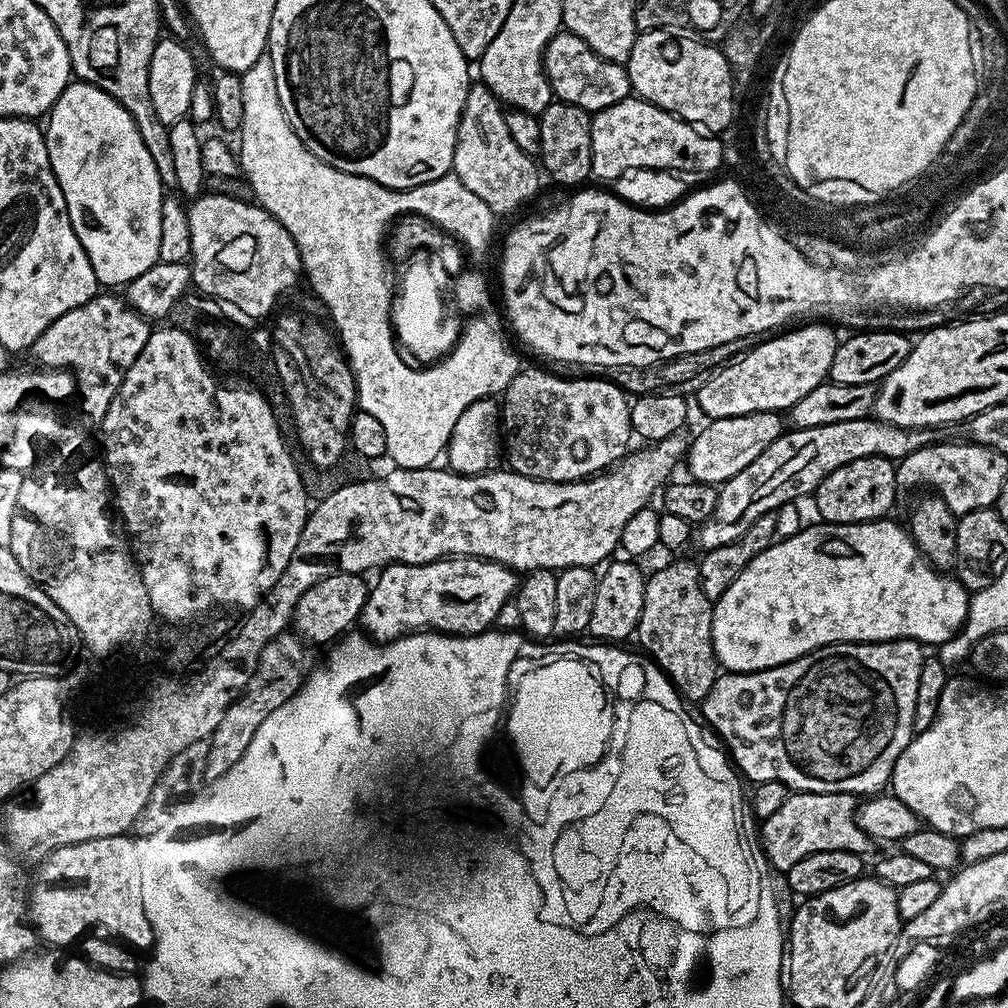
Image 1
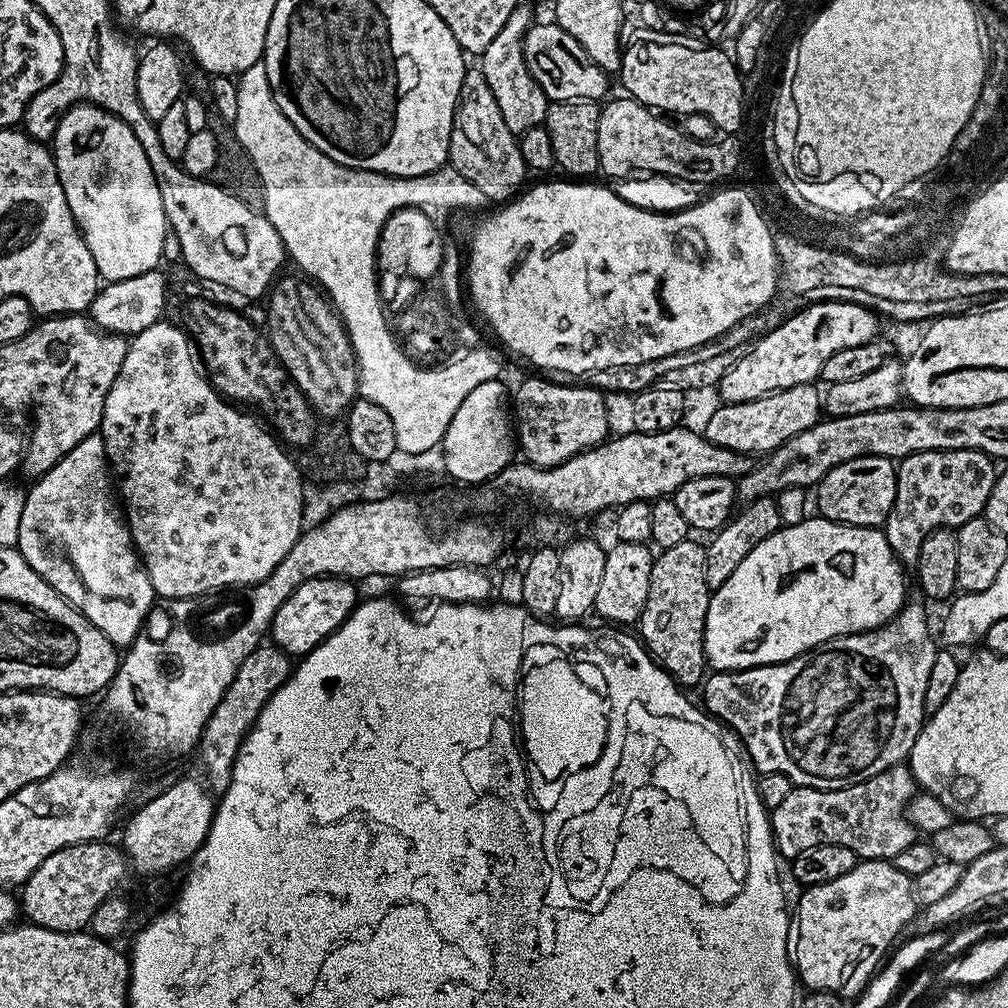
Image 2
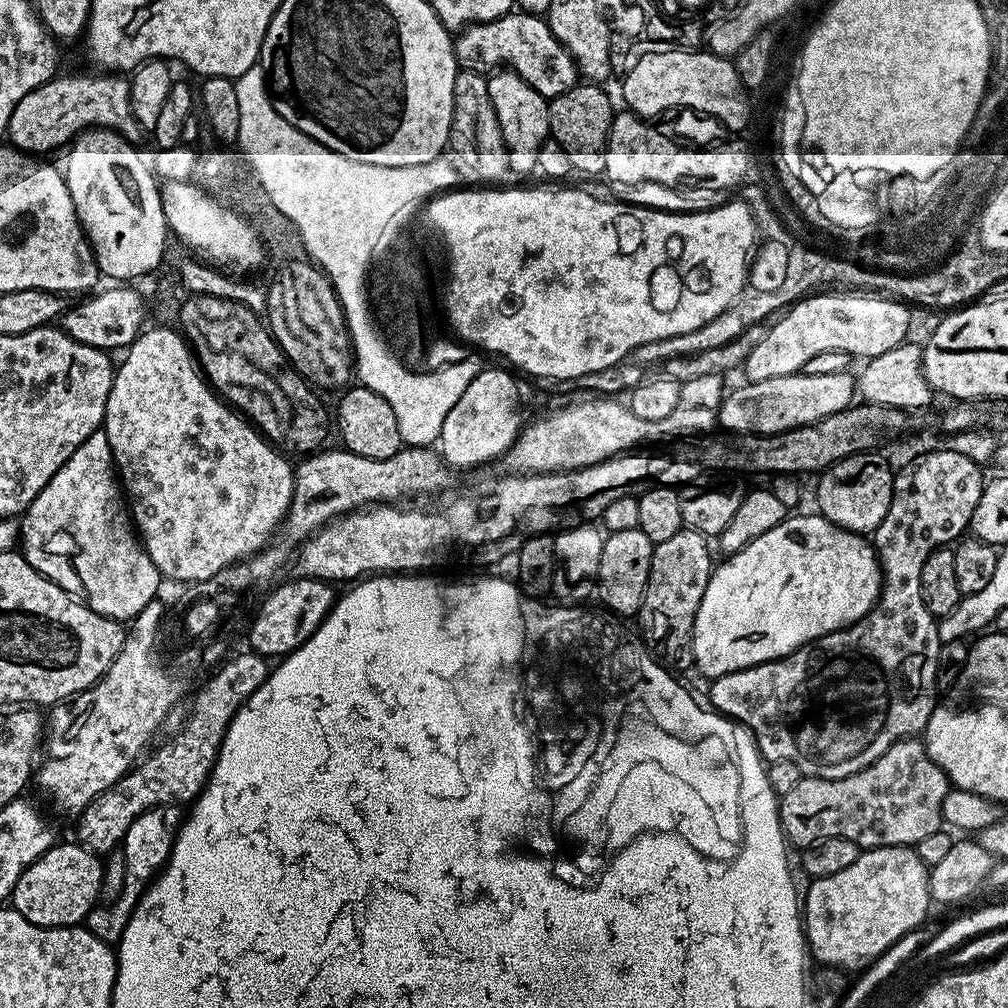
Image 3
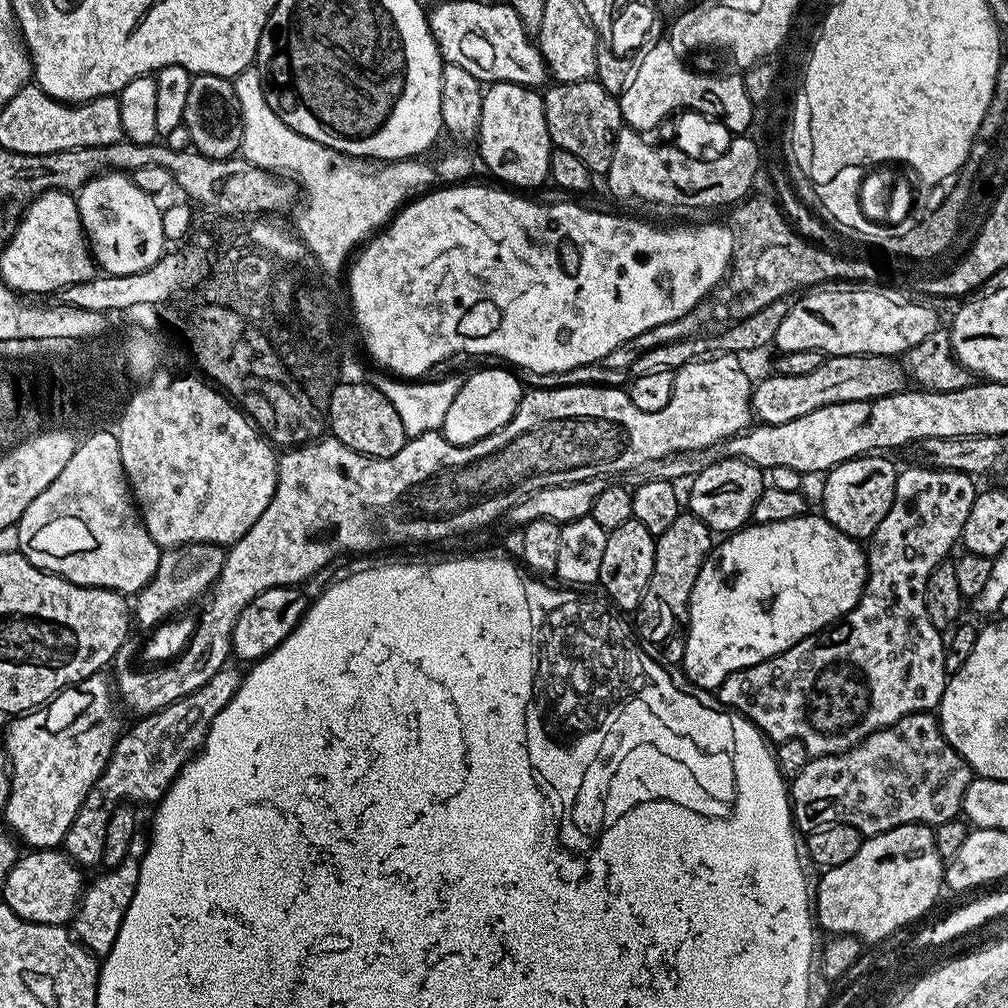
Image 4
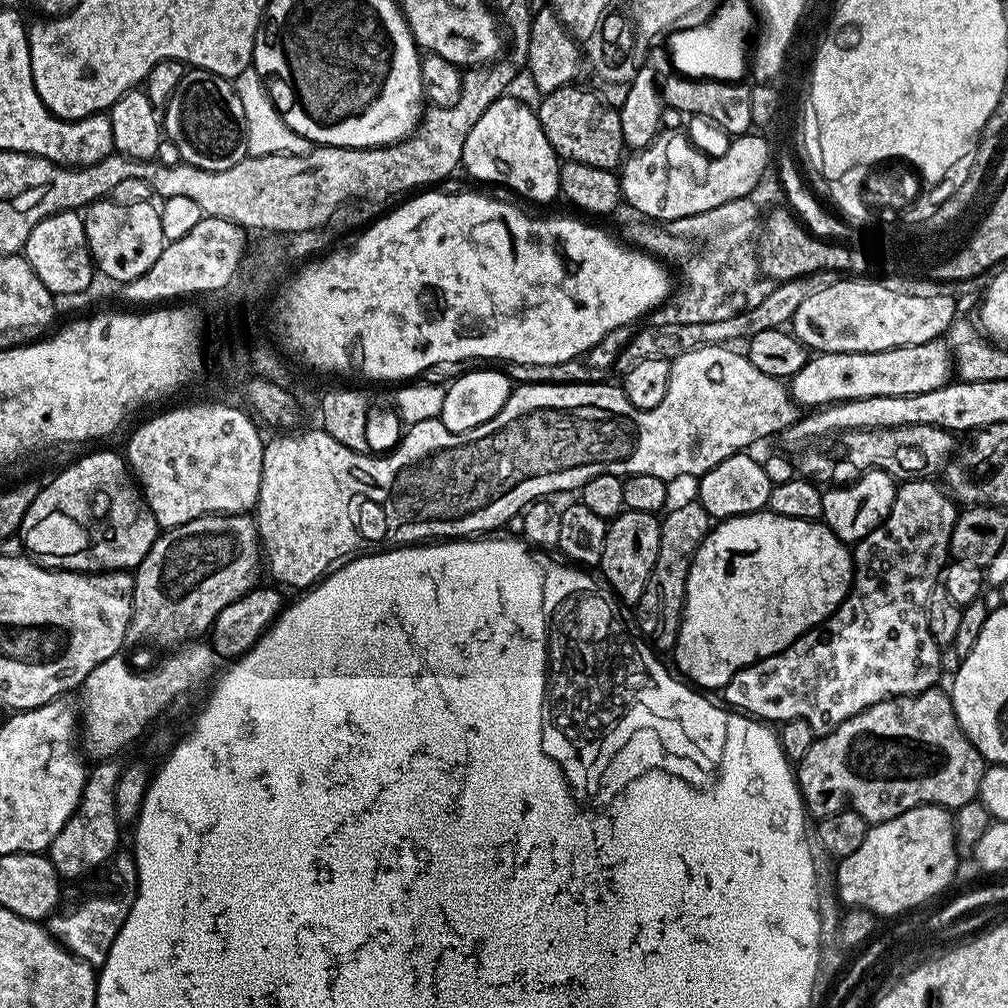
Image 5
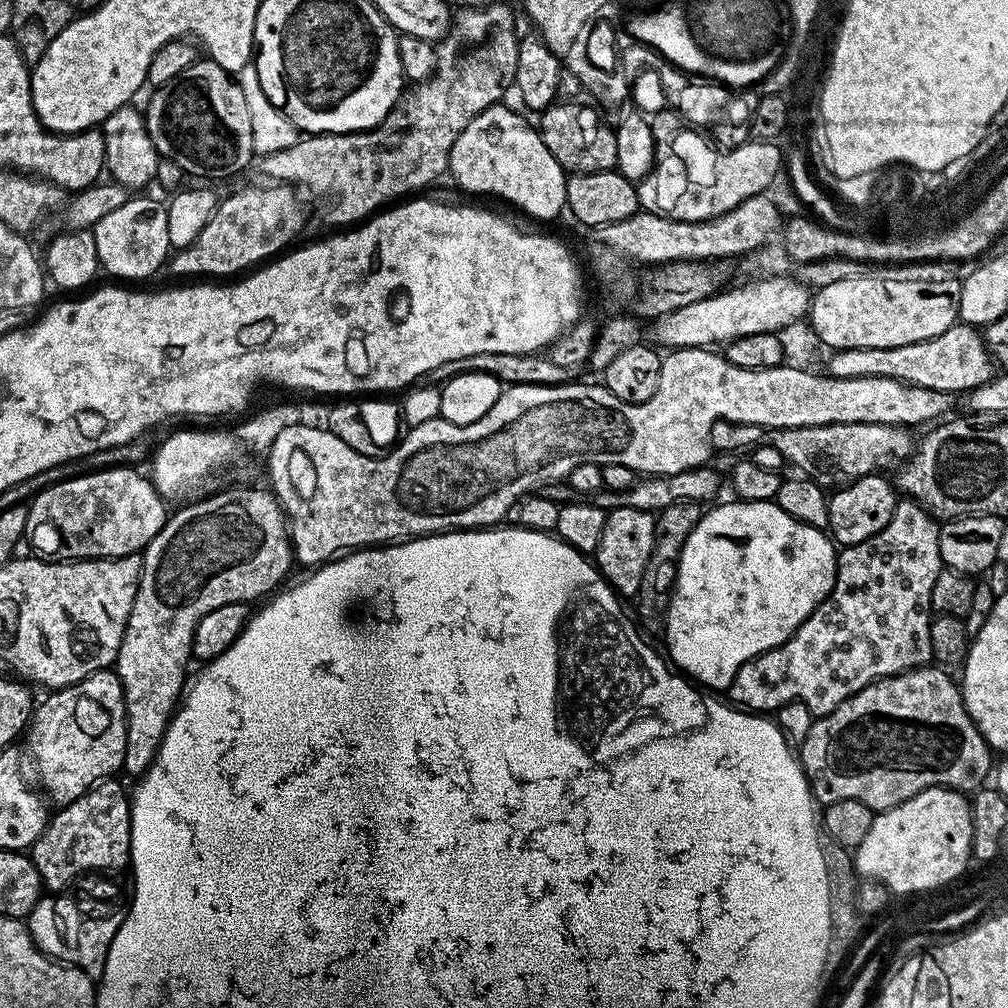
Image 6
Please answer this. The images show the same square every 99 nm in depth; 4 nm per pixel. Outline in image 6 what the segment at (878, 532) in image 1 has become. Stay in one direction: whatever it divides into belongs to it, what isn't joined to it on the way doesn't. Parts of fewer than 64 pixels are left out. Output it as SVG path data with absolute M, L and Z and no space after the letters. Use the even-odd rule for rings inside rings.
M737 499L735 503L717 503L712 506L717 508L709 512L707 509L698 526L690 530L690 538L686 538L676 562L676 585L662 629L662 637L668 643L667 659L705 689L728 690L746 662L782 647L829 596L836 581L838 548L821 529L790 518L786 510L770 500Z

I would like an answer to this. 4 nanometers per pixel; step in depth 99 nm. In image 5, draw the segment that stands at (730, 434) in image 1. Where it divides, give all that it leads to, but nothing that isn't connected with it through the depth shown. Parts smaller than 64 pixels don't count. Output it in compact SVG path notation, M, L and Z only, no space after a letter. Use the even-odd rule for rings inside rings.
M943 339L925 344L907 344L877 352L822 352L813 355L790 377L790 391L797 405L815 410L839 404L842 400L861 400L875 396L913 396L938 390L954 376L952 353Z

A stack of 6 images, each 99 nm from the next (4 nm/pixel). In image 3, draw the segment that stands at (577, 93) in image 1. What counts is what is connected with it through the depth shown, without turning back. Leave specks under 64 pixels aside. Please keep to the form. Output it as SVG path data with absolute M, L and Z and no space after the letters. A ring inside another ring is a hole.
M513 10L485 24L469 24L455 37L454 47L456 62L461 69L488 74L507 66L546 98L562 94L578 83L576 64L571 54L558 42L558 38L554 38L544 16Z

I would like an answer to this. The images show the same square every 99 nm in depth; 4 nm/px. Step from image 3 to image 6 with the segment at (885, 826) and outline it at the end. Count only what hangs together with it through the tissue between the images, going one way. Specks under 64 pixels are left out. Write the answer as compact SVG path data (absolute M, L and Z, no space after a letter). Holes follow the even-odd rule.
M924 665L921 668L912 668L910 671L900 672L898 675L887 676L881 680L874 681L870 686L858 690L850 698L846 698L830 714L813 719L810 726L810 734L798 745L798 759L800 767L804 770L804 776L808 779L808 787L812 789L813 797L821 804L827 806L834 802L843 800L857 800L871 810L873 814L885 812L918 794L927 788L953 788L955 792L965 794L979 789L989 779L990 773L994 768L993 753L990 751L988 743L982 738L982 734L976 729L976 724L969 716L965 708L964 695L961 687L950 680L949 671L943 667Z

